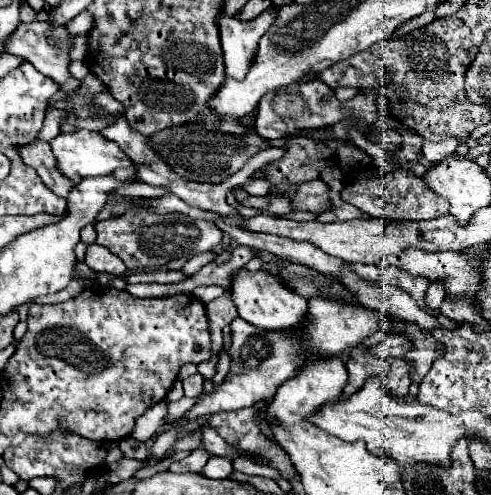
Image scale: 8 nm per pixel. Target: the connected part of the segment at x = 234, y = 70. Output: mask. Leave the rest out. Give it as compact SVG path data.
M271 9L263 11L259 17L251 21L239 21L239 19L227 17L225 13L219 15L227 77L233 77L237 81L245 79L257 55L259 39L265 35L265 31L273 21L275 21L275 13Z

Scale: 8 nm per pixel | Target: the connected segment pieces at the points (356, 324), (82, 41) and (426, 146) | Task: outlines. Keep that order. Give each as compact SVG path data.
M309 299L309 319L305 321L303 329L295 333L267 331L265 337L261 335L261 329L237 317L235 321L231 321L231 367L225 381L217 385L213 393L201 395L181 419L195 421L203 415L251 407L257 401L271 401L281 381L297 373L297 367L301 367L305 353L339 355L343 349L357 345L361 339L377 331L377 315L379 311L375 309L357 311L357 307L345 307L343 303L333 303L331 299Z
M79 35L76 36L74 39L74 47L72 45L72 49L70 51L70 59L71 61L76 61L76 60L83 60L85 59L85 54L88 49L88 43L87 43L87 35Z
M449 138L440 142L429 141L427 139L423 142L423 155L430 162L438 162L447 155L454 153L456 148L462 144L462 141L457 138Z

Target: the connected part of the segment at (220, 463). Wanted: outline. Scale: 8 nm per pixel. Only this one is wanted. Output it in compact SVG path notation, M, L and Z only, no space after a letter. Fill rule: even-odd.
M213 455L207 465L203 467L203 475L209 477L209 479L225 479L229 477L233 471L231 467L231 457L217 457Z

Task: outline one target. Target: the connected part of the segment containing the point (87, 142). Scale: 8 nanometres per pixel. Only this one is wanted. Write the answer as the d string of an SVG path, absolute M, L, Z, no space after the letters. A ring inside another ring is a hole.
M75 131L75 133L59 133L59 137L55 137L51 141L51 149L57 157L57 165L59 171L71 179L73 183L79 183L85 177L99 177L99 175L111 175L115 169L119 167L129 167L133 161L119 149L117 143L107 141L103 135L99 133L91 133L91 131Z

